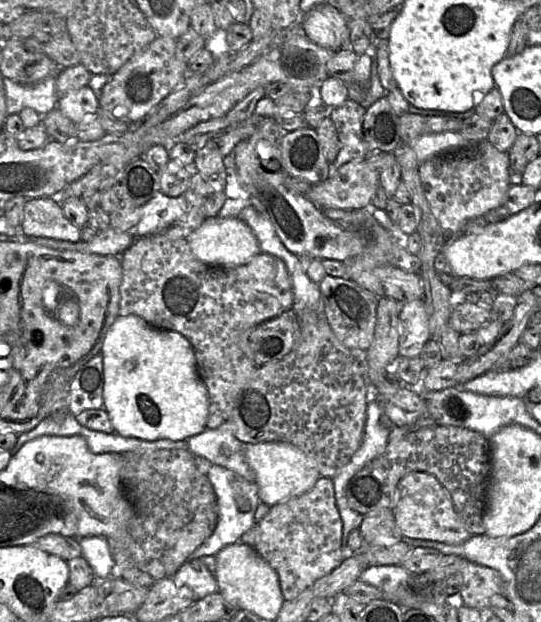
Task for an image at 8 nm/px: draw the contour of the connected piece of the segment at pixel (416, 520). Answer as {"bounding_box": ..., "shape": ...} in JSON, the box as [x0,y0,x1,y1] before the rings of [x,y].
{"bounding_box":[393,472,472,545],"shape":[[[410,472],[400,480],[393,512],[401,534],[409,538],[460,545],[472,537],[456,513],[449,492],[427,472]]]}

